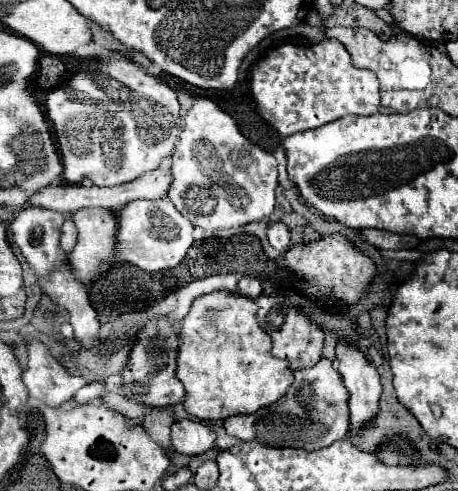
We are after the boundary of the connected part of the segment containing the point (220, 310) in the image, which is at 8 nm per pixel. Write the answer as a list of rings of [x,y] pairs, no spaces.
[[[215,290],[197,296],[181,322],[177,346],[177,378],[185,386],[185,410],[199,420],[225,420],[265,408],[293,384],[289,362],[269,354],[273,338],[257,322],[255,298],[239,292]]]

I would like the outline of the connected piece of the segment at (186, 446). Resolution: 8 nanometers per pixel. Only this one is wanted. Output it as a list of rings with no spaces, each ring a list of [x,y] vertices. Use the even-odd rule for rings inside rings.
[[[185,418],[171,426],[171,442],[179,454],[197,456],[215,444],[215,432],[197,420]]]

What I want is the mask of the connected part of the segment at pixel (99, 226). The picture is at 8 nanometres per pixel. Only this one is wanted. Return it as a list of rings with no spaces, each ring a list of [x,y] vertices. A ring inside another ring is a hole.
[[[93,208],[93,210],[79,210],[71,216],[75,226],[77,226],[77,242],[73,252],[69,254],[69,266],[75,274],[75,278],[89,286],[107,266],[109,258],[113,256],[113,248],[115,248],[115,234],[117,234],[117,228],[115,228],[115,220],[111,218],[111,212],[109,210],[101,210],[101,208]]]

